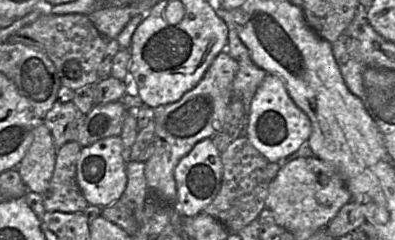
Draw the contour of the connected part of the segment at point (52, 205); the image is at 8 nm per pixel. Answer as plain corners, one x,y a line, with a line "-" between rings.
70,141
57,149
53,175
47,190
41,193
47,212
83,212
89,205
76,179
81,148
78,142

